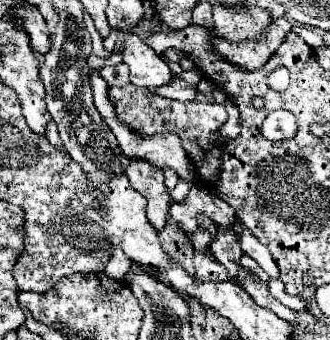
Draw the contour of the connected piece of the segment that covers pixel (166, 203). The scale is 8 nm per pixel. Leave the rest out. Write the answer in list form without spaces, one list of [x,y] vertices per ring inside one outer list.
[[[131,161],[131,167],[125,171],[133,189],[147,197],[147,219],[157,229],[163,231],[169,217],[169,207],[173,203],[169,189],[163,183],[163,173],[159,167],[149,165],[147,161]]]

